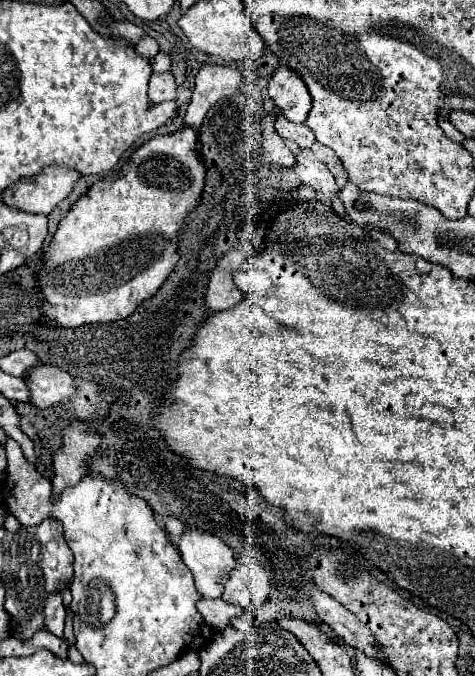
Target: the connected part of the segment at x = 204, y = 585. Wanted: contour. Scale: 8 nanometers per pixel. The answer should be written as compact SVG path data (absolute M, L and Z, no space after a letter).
M187 530L177 544L183 562L195 576L195 586L205 598L219 598L227 576L235 570L233 552L215 536Z

